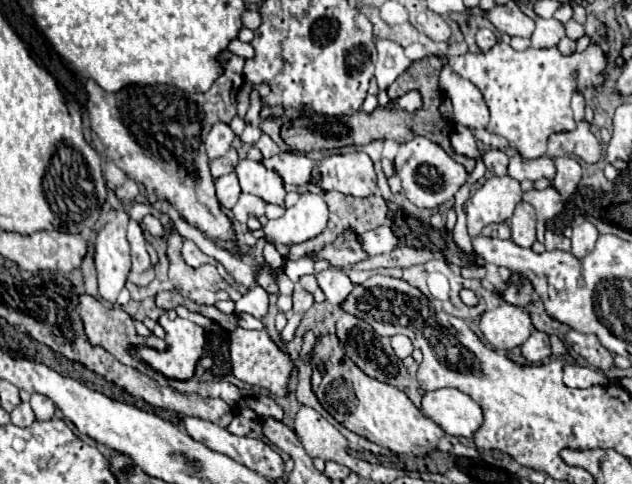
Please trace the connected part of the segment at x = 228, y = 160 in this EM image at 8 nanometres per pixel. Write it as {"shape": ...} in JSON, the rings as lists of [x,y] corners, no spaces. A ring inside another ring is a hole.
{"shape":[[[233,148],[225,156],[221,156],[217,160],[211,160],[211,174],[213,174],[213,178],[221,178],[221,176],[233,172],[237,162],[239,162],[239,158],[237,158],[237,152]]]}

